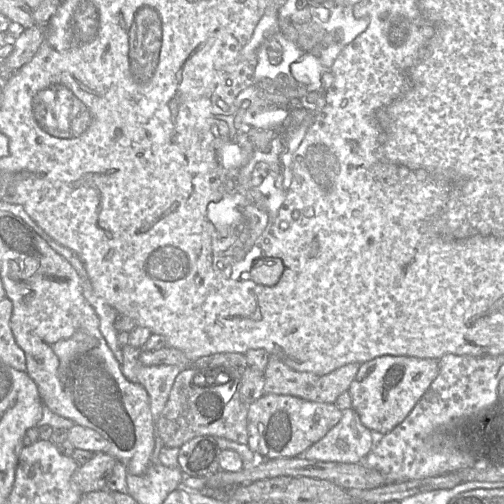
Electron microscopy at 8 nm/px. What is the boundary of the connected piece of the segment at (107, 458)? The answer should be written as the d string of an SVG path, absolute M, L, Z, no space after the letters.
M96 452L86 463L79 465L72 476L76 490L81 494L106 489L116 458L106 452Z

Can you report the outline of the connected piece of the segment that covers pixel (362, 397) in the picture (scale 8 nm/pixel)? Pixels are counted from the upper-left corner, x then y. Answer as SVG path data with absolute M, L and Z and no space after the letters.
M382 355L378 356L372 360L366 361L360 364L360 368L357 372L356 377L351 382L348 391L352 396L352 408L359 414L361 422L376 435L384 435L394 429L398 424L400 424L410 413L419 399L428 390L431 383L436 379L439 373L439 360L433 358L419 358L414 356L396 356L396 355Z

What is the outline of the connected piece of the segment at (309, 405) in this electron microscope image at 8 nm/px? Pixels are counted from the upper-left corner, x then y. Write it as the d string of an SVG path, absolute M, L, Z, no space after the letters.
M264 394L248 406L249 448L264 458L288 458L302 455L324 437L342 418L335 403L313 402L291 395Z

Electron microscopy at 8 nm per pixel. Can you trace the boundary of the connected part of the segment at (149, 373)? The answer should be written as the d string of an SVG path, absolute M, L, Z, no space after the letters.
M130 344L122 347L123 362L121 370L133 383L141 384L150 398L150 409L156 425L171 392L177 375L186 368L178 365L143 365L139 360L142 349Z

